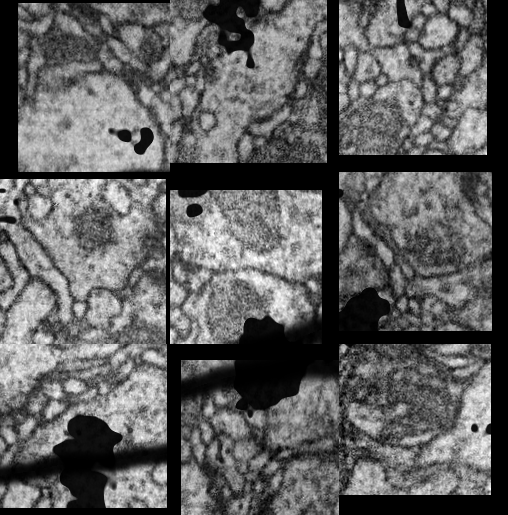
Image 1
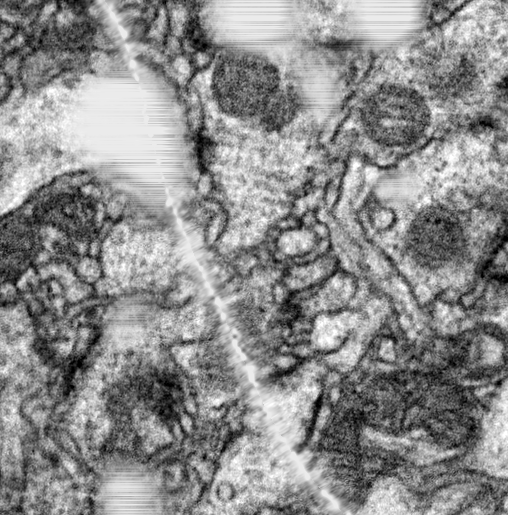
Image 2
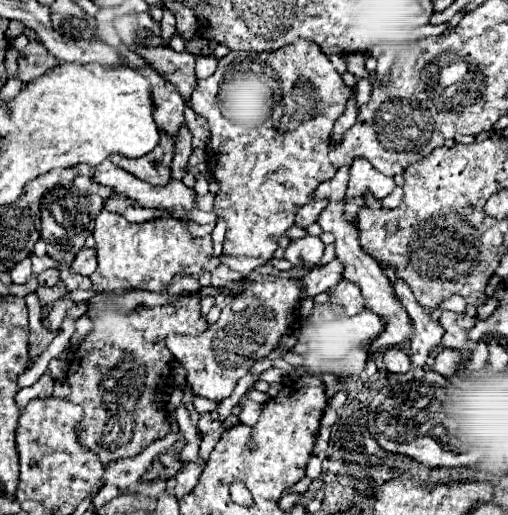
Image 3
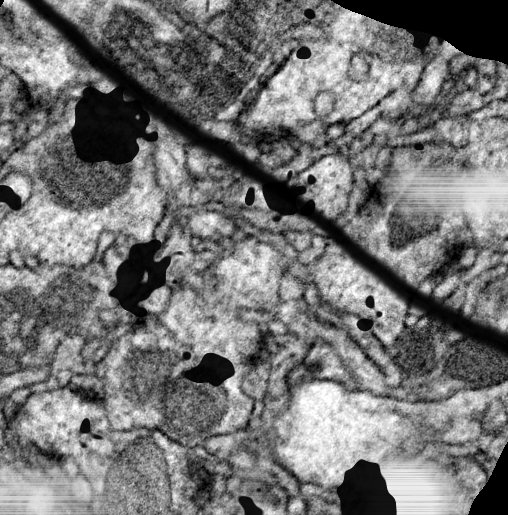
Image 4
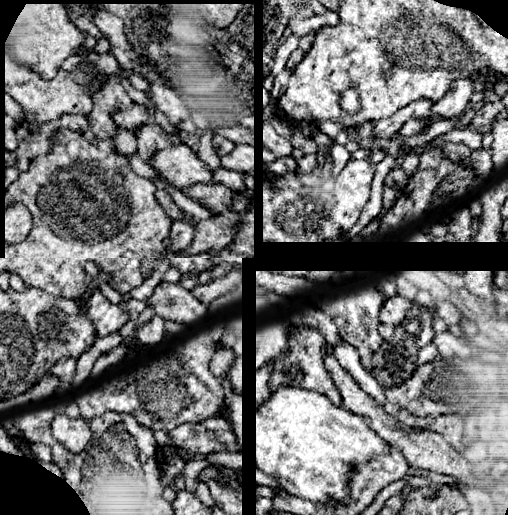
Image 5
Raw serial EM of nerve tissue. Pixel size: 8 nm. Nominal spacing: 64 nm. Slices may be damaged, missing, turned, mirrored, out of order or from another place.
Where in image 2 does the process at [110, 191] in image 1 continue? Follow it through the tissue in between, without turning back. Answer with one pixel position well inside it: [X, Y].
[463, 203]

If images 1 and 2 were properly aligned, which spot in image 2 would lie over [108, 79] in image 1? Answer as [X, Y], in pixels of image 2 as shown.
[93, 65]

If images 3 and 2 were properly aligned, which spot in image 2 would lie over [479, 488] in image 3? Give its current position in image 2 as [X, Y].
[474, 479]

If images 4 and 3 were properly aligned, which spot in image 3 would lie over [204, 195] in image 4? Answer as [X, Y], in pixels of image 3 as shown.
[330, 271]

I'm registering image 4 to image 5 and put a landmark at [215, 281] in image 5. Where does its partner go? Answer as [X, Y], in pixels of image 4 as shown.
[224, 241]

